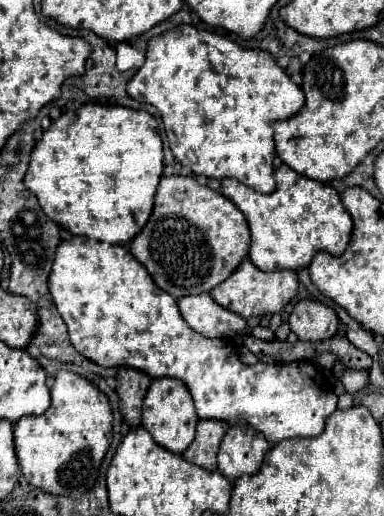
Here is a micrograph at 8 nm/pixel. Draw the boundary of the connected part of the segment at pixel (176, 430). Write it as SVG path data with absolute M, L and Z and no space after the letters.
M174 378L152 380L150 392L146 394L142 406L142 426L152 434L154 442L174 454L182 454L194 440L196 424L198 424L198 416L194 410L192 396L186 392L186 386Z

